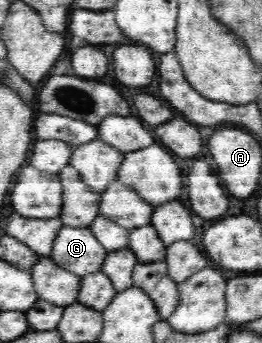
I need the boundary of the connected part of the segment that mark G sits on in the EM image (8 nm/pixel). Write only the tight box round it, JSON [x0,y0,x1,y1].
[50,225,108,277]

